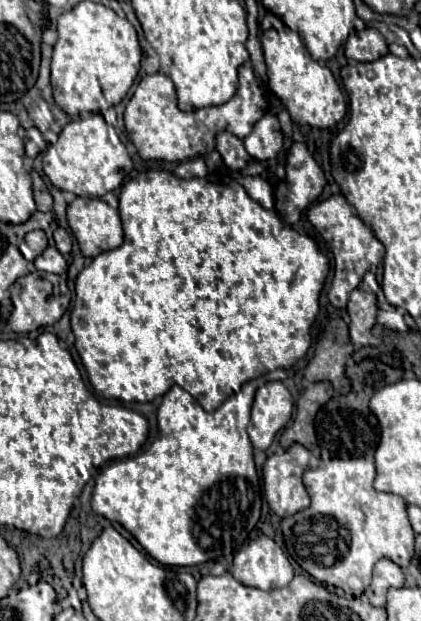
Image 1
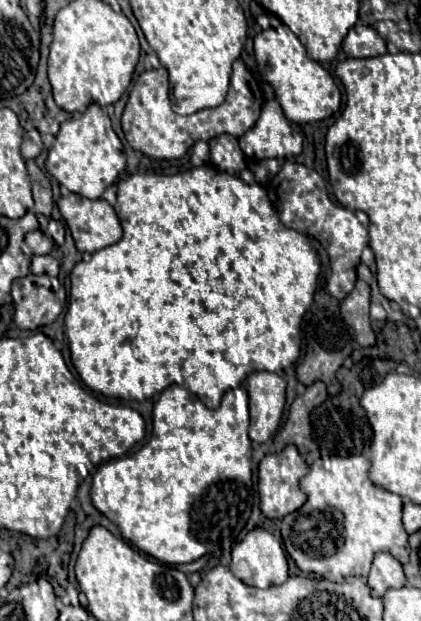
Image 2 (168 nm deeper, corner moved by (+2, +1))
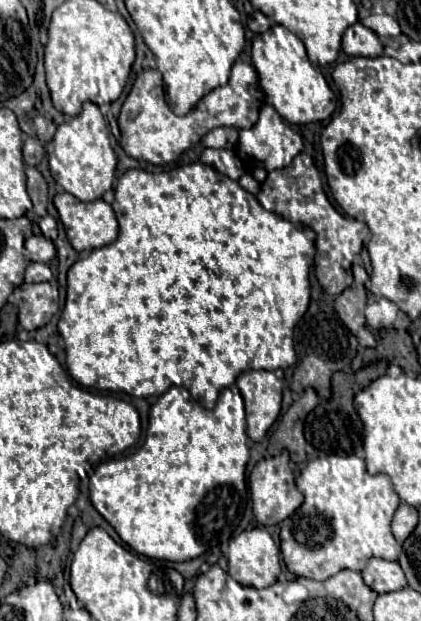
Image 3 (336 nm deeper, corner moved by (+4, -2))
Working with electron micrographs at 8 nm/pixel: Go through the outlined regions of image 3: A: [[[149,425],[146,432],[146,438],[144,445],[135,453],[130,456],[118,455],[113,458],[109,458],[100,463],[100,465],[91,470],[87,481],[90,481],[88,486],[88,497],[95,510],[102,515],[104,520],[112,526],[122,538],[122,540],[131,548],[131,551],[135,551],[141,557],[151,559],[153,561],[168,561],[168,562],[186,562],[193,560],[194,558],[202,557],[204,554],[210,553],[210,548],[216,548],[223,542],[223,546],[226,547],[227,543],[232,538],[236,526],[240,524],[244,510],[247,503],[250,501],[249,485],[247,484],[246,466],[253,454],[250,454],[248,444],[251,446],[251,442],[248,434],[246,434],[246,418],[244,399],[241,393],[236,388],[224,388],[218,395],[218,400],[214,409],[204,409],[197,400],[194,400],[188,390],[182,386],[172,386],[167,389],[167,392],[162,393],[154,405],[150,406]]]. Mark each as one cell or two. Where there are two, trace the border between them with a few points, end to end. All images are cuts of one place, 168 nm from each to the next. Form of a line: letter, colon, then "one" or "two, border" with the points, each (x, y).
A: one

